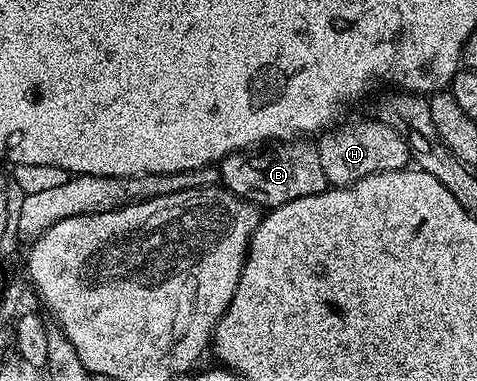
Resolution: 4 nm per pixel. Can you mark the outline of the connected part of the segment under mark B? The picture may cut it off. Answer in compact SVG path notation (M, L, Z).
M280 141L267 149L236 151L233 155L228 155L220 160L218 170L220 170L219 182L223 186L234 192L238 197L245 199L246 202L253 203L254 206L261 209L281 207L290 201L298 201L298 197L317 195L329 190L330 187L326 181L326 173L322 173L317 144L312 141Z

